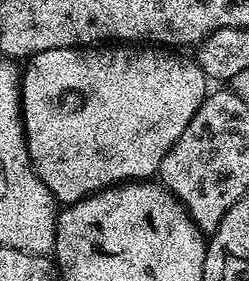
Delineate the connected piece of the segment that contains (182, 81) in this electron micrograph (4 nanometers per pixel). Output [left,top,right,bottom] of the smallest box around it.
[19,45,209,205]

